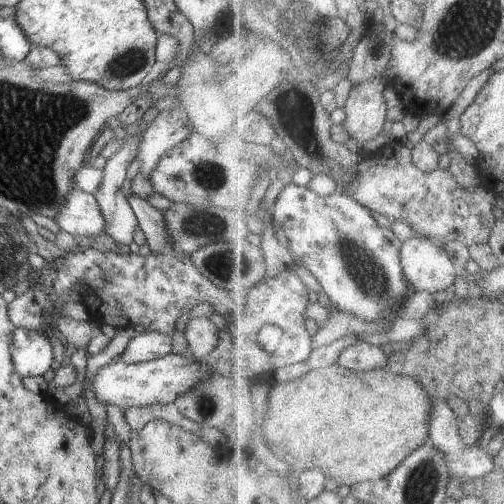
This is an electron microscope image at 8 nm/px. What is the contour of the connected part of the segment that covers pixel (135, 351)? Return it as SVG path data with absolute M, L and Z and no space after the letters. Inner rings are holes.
M149 331L146 334L138 334L133 337L118 358L126 364L156 360L174 352L173 345L174 342L171 336Z

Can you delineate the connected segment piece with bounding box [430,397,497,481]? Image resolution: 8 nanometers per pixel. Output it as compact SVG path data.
M432 397L432 404L434 404L434 410L432 410L432 418L430 418L430 438L446 454L451 476L454 476L454 478L464 478L466 476L481 481L483 477L487 477L491 472L494 472L497 465L494 464L494 457L488 452L488 449L479 445L468 446L464 442L464 438L460 434L462 421L452 408L449 400L443 397Z

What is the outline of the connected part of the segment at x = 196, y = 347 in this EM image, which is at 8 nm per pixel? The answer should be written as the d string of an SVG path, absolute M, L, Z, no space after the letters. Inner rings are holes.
M194 317L188 321L183 335L194 359L206 358L218 346L218 329L219 322L212 322L206 317Z

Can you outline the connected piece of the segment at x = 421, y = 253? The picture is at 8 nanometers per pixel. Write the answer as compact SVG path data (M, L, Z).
M420 234L403 242L402 258L415 292L436 294L450 288L461 269L444 248Z

